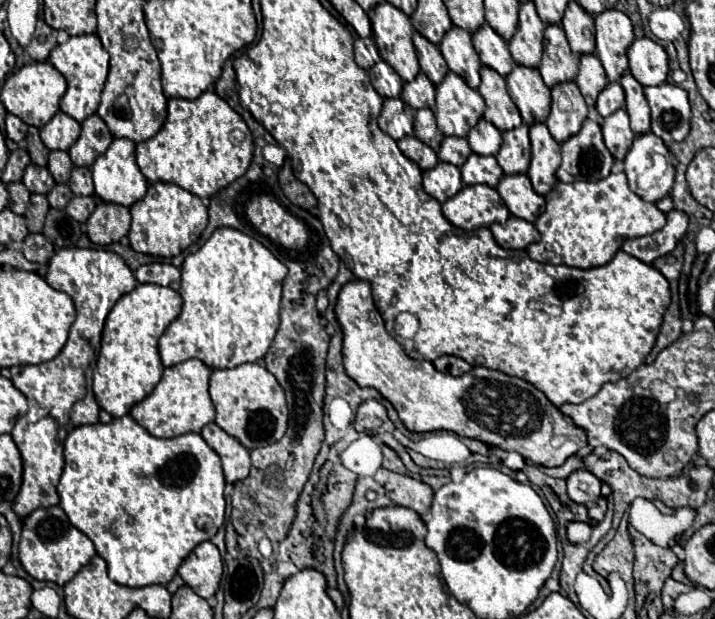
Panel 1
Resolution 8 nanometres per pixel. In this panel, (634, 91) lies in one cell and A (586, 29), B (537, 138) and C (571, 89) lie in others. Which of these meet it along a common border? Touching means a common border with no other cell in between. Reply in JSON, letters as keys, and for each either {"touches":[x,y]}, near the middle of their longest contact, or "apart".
{"A":"apart","B":"apart","C":"apart"}

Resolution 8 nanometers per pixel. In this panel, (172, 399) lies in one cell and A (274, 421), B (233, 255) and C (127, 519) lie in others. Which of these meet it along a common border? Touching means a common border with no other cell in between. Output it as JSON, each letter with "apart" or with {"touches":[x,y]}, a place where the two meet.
{"A":{"touches":[210,396]},"B":{"touches":[187,360]},"C":{"touches":[156,436]}}

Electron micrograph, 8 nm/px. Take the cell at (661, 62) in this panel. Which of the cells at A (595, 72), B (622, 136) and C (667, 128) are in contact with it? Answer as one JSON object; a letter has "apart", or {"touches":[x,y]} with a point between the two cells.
{"A":"apart","B":"apart","C":{"touches":[655,85]}}

